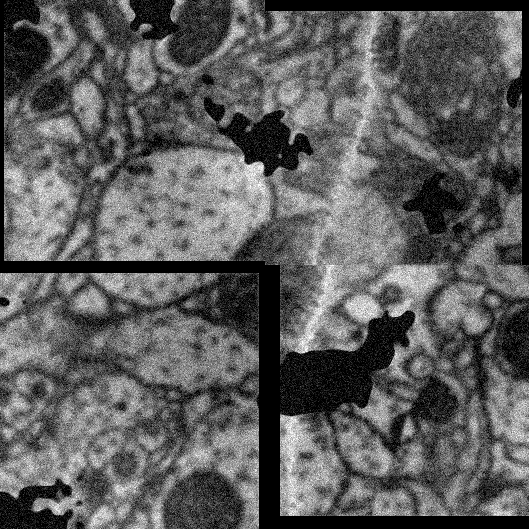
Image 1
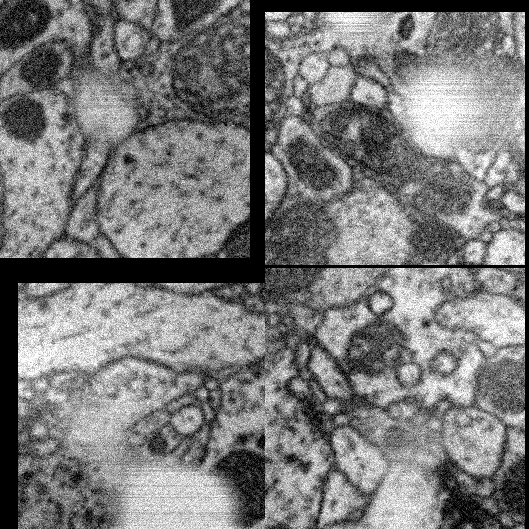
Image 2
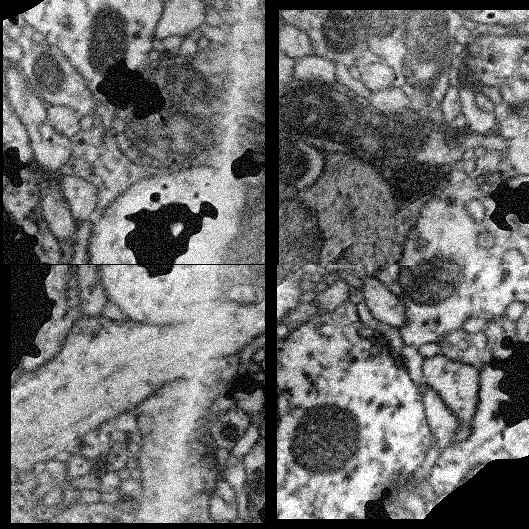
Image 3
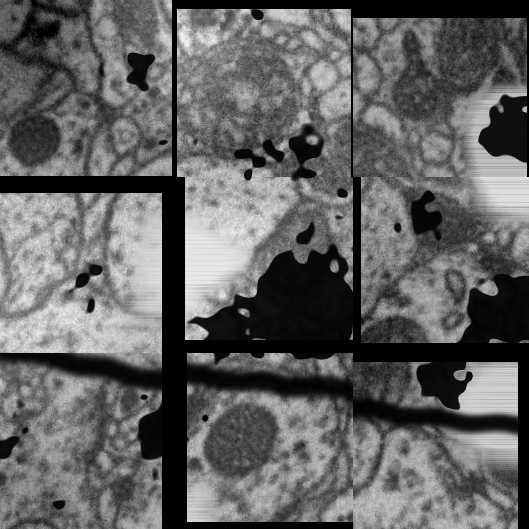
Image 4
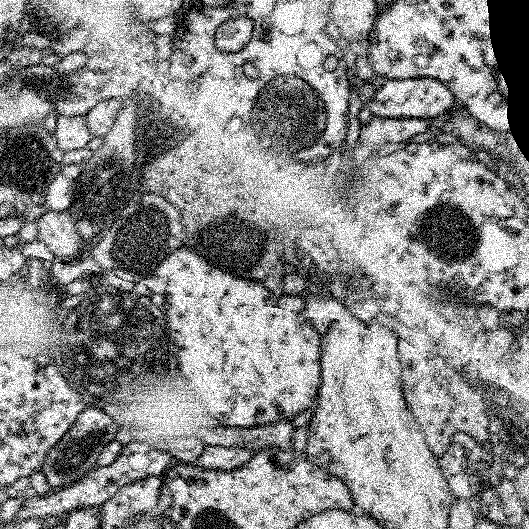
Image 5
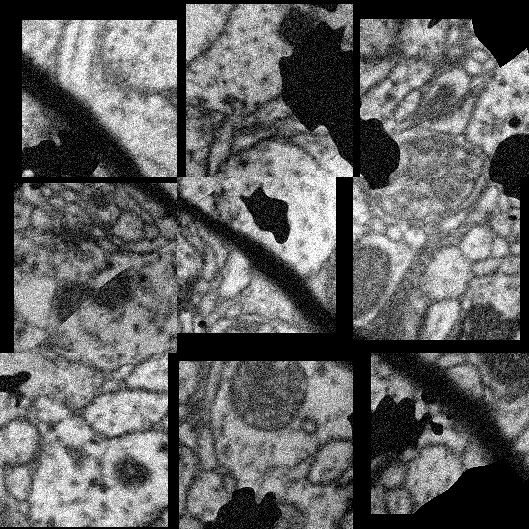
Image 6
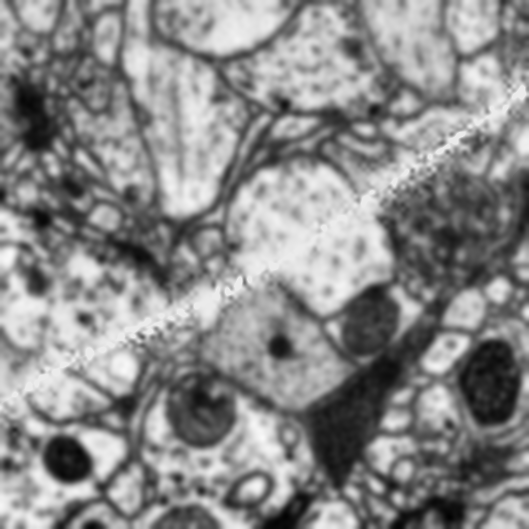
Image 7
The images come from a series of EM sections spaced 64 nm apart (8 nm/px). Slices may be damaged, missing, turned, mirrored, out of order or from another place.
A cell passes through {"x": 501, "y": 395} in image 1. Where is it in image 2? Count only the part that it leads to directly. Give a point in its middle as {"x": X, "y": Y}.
{"x": 476, "y": 442}

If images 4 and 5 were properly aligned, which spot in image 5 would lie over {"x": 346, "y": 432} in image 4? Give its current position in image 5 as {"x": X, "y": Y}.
{"x": 419, "y": 134}

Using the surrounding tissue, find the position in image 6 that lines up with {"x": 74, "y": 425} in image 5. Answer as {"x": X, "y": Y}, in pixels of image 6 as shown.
{"x": 472, "y": 109}

